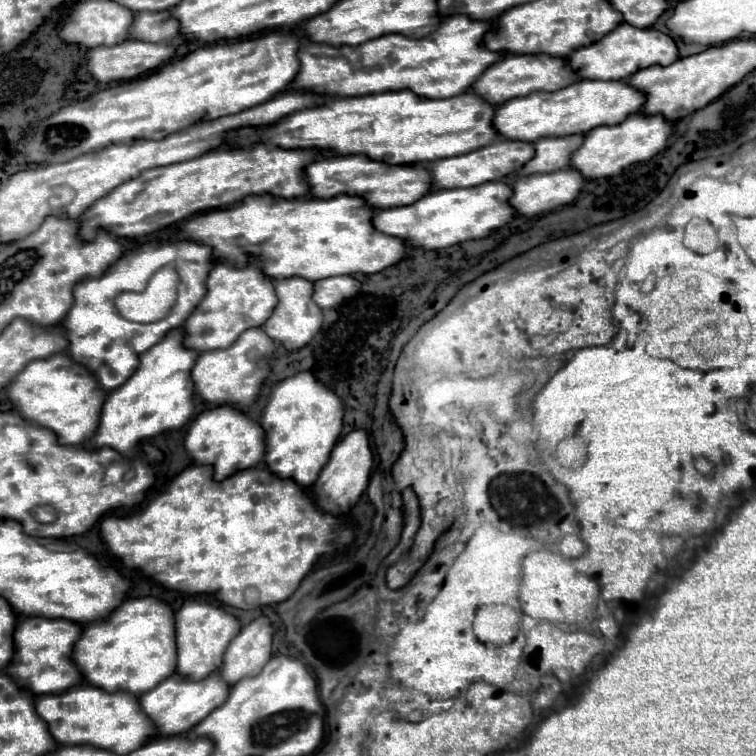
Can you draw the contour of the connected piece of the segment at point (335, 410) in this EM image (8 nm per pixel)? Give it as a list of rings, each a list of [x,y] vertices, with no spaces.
[[[301,372],[275,386],[259,424],[265,430],[263,460],[269,472],[285,480],[295,480],[299,486],[307,488],[317,480],[341,434],[343,404],[339,396],[319,384],[311,372]]]

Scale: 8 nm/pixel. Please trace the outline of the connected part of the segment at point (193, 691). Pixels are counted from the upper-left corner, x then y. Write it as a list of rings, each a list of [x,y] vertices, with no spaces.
[[[213,672],[211,676],[199,682],[183,680],[181,676],[173,674],[151,692],[141,694],[139,704],[143,704],[143,712],[155,724],[157,736],[177,736],[189,732],[195,724],[199,724],[205,716],[209,716],[215,708],[219,708],[227,700],[227,694],[229,694],[229,686],[223,684],[219,672]]]

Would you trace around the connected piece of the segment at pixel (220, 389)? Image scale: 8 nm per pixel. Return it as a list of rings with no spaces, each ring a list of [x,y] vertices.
[[[251,328],[239,336],[239,340],[227,350],[211,350],[199,354],[193,370],[191,380],[195,384],[195,392],[211,402],[211,404],[229,404],[229,406],[249,406],[255,402],[257,392],[265,376],[269,374],[271,358],[275,352],[275,342],[261,330]]]

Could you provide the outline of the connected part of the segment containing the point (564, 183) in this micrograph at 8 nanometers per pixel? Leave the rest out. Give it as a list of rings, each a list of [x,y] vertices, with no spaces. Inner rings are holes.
[[[573,168],[549,174],[521,176],[511,184],[513,196],[509,198],[509,206],[517,216],[533,218],[537,214],[545,214],[555,210],[557,206],[573,202],[583,182],[583,176]]]

